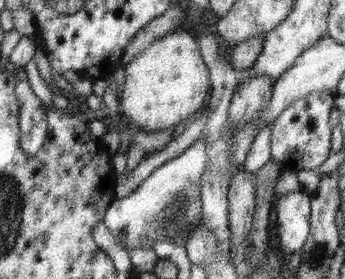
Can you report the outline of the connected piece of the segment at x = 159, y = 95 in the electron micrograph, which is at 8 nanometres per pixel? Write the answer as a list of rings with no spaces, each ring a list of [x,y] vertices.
[[[178,29],[168,32],[164,37],[154,40],[148,49],[144,49],[125,65],[125,79],[118,92],[122,115],[133,123],[136,129],[154,132],[182,127],[194,115],[200,112],[209,97],[209,71],[202,59],[196,34],[190,29]]]

